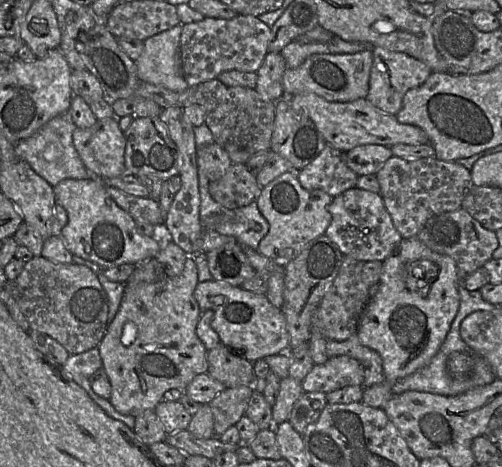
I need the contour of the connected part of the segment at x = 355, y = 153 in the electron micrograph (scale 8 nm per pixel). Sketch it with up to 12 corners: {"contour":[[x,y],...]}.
{"contour":[[360,145],[343,155],[359,176],[376,175],[394,156],[389,147]]}

